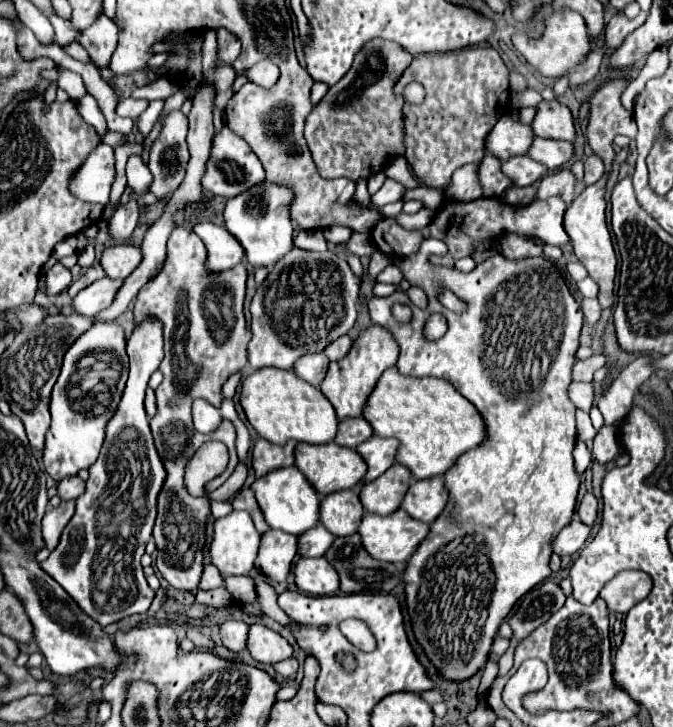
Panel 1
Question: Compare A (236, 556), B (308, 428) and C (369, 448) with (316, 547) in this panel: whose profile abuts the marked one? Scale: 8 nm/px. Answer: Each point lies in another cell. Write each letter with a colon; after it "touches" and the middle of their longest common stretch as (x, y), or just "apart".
A: apart
B: apart
C: apart

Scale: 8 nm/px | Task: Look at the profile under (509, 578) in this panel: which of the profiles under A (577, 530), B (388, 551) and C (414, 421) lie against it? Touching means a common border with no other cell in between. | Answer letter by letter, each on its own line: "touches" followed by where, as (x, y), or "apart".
A: touches (559, 532)
B: touches (419, 543)
C: touches (463, 397)

